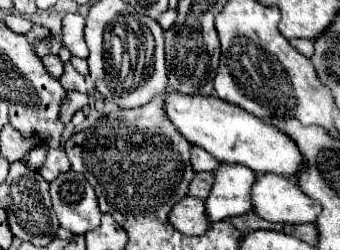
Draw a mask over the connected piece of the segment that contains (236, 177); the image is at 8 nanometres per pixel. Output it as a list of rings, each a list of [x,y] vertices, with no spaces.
[[[221,163],[213,171],[213,185],[205,199],[205,217],[209,223],[237,217],[251,211],[249,191],[255,173],[239,163]]]

